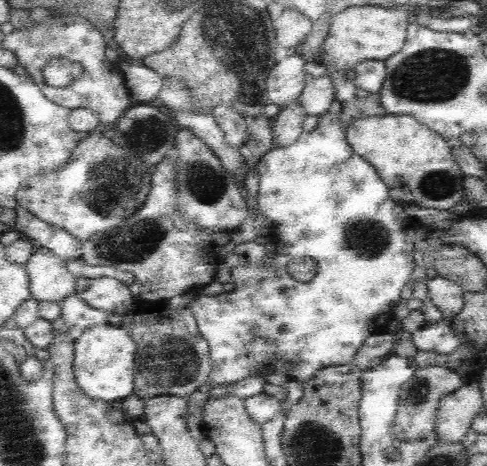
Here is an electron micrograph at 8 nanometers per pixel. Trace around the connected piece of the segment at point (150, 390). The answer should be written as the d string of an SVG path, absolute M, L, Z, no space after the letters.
M137 299L128 313L123 317L122 329L128 332L136 347L132 391L143 402L158 395L188 399L192 391L207 383L212 368L210 351L189 308L173 308L168 300L145 302Z

